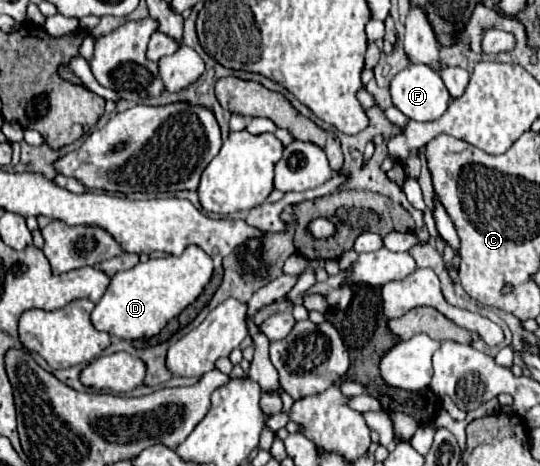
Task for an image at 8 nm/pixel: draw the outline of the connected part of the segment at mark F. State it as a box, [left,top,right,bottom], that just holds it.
[391,64,451,122]

